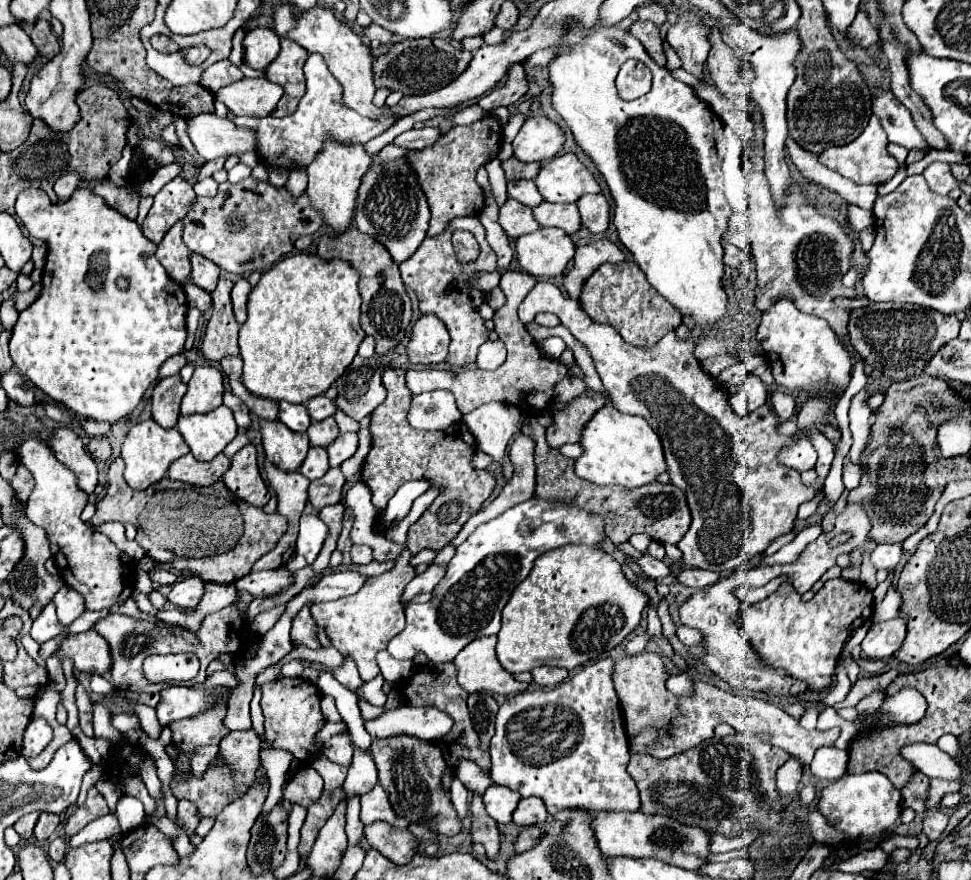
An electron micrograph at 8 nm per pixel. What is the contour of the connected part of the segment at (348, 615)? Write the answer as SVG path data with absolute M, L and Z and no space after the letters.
M403 549L401 555L395 559L395 567L391 571L377 577L367 577L363 589L359 589L355 595L311 605L311 615L317 621L317 627L321 619L329 643L339 649L343 657L351 657L355 661L363 681L369 681L379 673L375 655L387 647L391 637L399 635L405 629L405 613L399 599L405 585L417 575L415 567L409 563L411 557L411 551Z

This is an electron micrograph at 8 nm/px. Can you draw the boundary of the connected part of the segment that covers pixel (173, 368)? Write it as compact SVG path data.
M181 353L169 357L169 359L161 365L161 369L159 369L159 379L167 377L167 375L175 375L175 373L179 373L179 369L181 369L185 363L187 363L187 359L185 359Z

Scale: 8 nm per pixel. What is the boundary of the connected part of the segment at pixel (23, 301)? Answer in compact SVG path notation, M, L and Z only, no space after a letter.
M35 283L33 285L33 289L31 291L27 291L27 293L15 293L15 307L19 309L19 311L23 311L23 309L27 309L37 297L39 297L39 293L41 293L41 283Z

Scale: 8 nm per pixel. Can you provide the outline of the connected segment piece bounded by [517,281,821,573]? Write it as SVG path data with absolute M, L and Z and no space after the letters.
M539 281L527 293L517 311L523 323L533 322L540 312L557 315L561 325L565 325L573 333L573 337L589 349L595 361L595 369L603 381L603 387L609 393L609 401L613 403L613 407L629 415L643 415L659 435L663 443L669 479L675 487L685 491L687 505L693 517L689 531L677 545L683 551L683 563L687 567L699 567L717 573L737 569L745 561L761 555L771 545L771 541L775 541L781 535L787 535L793 529L797 507L803 501L813 499L815 493L821 489L819 479L813 487L805 487L801 485L801 477L797 471L791 471L777 461L777 451L781 445L787 443L787 439L775 433L779 417L771 411L767 403L755 409L747 419L741 419L735 413L735 409L729 403L727 389L715 377L705 373L705 369L693 355L693 339L679 339L675 331L672 331L652 347L633 347L623 341L623 337L613 325L601 325L591 321L577 301L565 297L555 285L547 281Z

